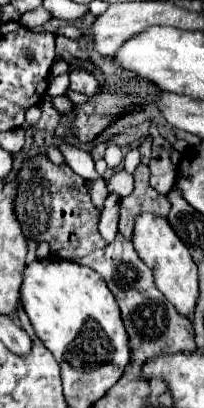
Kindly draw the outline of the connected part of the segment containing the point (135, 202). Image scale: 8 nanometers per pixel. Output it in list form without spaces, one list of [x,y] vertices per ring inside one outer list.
[[[139,164],[135,170],[135,190],[121,198],[121,218],[119,218],[119,232],[131,240],[133,238],[133,226],[135,218],[143,212],[153,212],[157,216],[167,216],[169,212],[169,202],[163,194],[159,194],[155,188],[149,184],[149,166]]]

